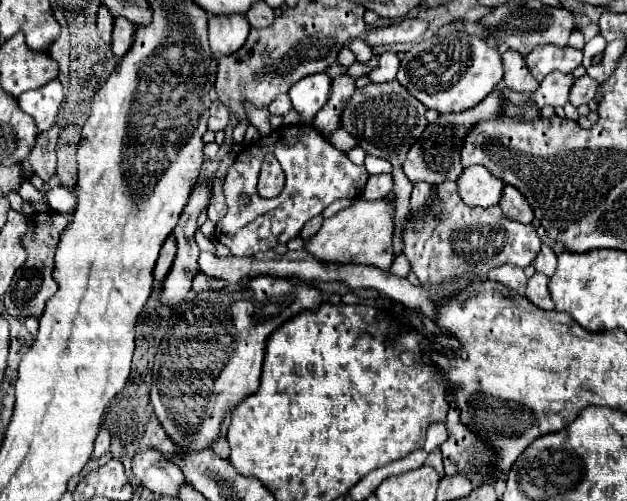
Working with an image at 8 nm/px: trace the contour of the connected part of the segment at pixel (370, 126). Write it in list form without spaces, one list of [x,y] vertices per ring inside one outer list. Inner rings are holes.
[[[384,82],[384,84],[368,84],[366,88],[358,88],[352,96],[352,100],[346,102],[344,112],[342,112],[342,128],[350,132],[358,144],[366,150],[366,154],[386,158],[394,166],[394,198],[396,202],[396,230],[394,230],[394,256],[402,254],[402,242],[400,242],[400,230],[402,224],[406,222],[408,214],[408,204],[410,204],[410,192],[412,192],[412,182],[404,176],[402,172],[402,162],[408,152],[408,148],[414,144],[416,138],[422,136],[424,128],[428,126],[426,120],[426,108],[414,96],[398,82]]]

